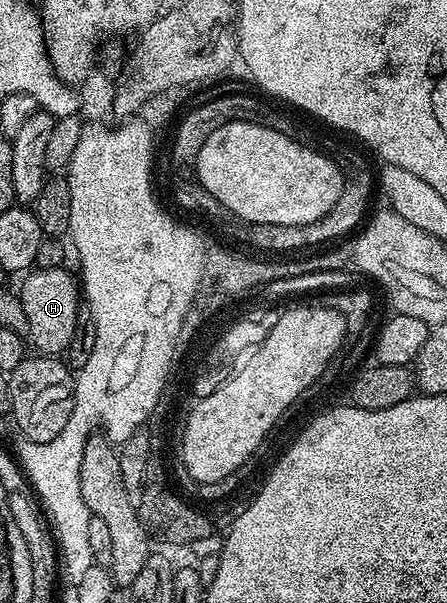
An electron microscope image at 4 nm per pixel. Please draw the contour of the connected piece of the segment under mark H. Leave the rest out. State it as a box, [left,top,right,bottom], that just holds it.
[17,267,81,357]

